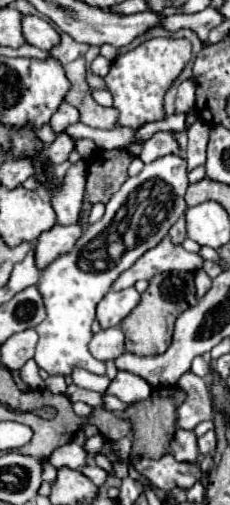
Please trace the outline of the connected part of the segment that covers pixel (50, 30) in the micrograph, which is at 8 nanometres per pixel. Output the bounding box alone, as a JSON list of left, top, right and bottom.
[24,16,60,50]

